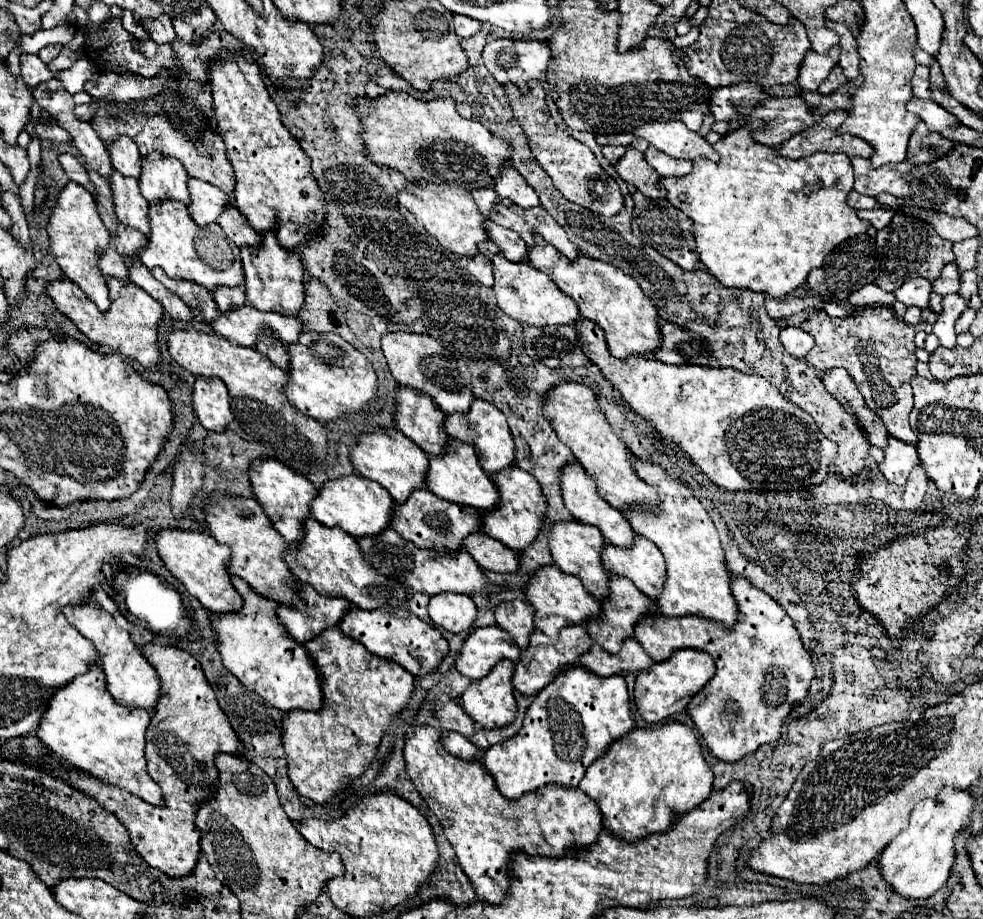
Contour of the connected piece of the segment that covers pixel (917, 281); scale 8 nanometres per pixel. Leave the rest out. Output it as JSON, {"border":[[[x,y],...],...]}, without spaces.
{"border":[[[913,278],[913,280],[905,282],[893,294],[905,306],[919,306],[921,310],[929,310],[929,294],[931,294],[931,290],[933,290],[933,284],[929,280],[925,280],[925,278]]]}

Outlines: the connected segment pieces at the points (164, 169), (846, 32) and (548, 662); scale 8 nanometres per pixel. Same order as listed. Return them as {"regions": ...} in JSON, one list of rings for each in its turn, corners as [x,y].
{"regions":[[[[153,154],[141,160],[139,188],[149,202],[177,200],[189,206],[187,182],[189,174],[185,172],[185,168],[179,164],[177,158]]],[[[827,20],[827,28],[833,28],[837,34],[839,34],[839,44],[841,44],[841,56],[839,56],[839,64],[843,68],[843,74],[853,80],[857,76],[861,76],[861,70],[859,70],[859,52],[857,52],[857,40],[855,36],[851,34],[851,30],[841,24],[841,22],[831,22]]],[[[585,626],[563,628],[557,638],[547,638],[541,630],[535,630],[531,634],[529,648],[521,654],[521,660],[515,666],[515,674],[513,674],[515,690],[521,692],[521,694],[527,694],[527,696],[535,696],[537,692],[541,692],[541,688],[549,686],[557,674],[575,666],[579,662],[579,658],[585,652],[589,652],[591,646],[593,646],[593,640],[589,638]]]]}

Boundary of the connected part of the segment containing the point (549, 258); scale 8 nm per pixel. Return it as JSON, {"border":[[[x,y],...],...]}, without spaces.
{"border":[[[539,236],[535,238],[535,248],[529,250],[529,260],[531,266],[545,272],[559,286],[559,290],[563,290],[577,302],[583,318],[593,320],[597,326],[603,328],[609,352],[613,356],[621,360],[625,360],[625,356],[653,356],[655,350],[661,346],[657,308],[643,294],[639,284],[619,268],[587,256],[569,262],[551,244],[541,242]]]}

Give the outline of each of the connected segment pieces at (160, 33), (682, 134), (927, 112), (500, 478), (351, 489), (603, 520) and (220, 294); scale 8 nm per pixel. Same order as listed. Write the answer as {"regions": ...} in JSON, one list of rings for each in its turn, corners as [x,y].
{"regions":[[[[159,16],[155,20],[143,20],[143,28],[149,32],[151,40],[157,44],[173,44],[177,40],[177,34],[173,30],[169,16]]],[[[681,120],[661,122],[661,124],[643,124],[633,132],[637,138],[647,140],[661,152],[673,156],[673,158],[687,158],[695,160],[699,156],[709,156],[711,160],[717,160],[717,152],[713,146],[697,132],[691,132],[681,124]]],[[[915,98],[915,100],[909,100],[907,104],[907,110],[917,114],[931,132],[943,132],[947,128],[957,128],[957,118],[949,112],[945,112],[945,108],[941,108],[937,102],[933,100],[921,100],[921,98]]],[[[517,466],[497,472],[495,476],[491,476],[491,480],[497,484],[501,500],[495,510],[491,510],[489,514],[485,512],[483,532],[503,542],[507,548],[515,552],[523,552],[533,544],[533,540],[537,540],[545,524],[545,496],[541,496],[541,486],[537,484],[537,480],[533,480],[533,476],[529,476],[529,472]]],[[[343,476],[339,480],[327,482],[319,490],[319,496],[311,502],[311,516],[317,522],[329,528],[339,526],[341,530],[345,530],[355,538],[379,536],[385,528],[391,526],[393,512],[395,512],[395,502],[389,496],[389,492],[377,482],[371,482],[363,476]]],[[[573,462],[573,464],[567,464],[563,468],[563,472],[561,472],[561,490],[563,490],[563,502],[565,502],[567,510],[573,514],[575,520],[597,526],[601,530],[601,534],[605,536],[605,540],[613,546],[619,546],[619,548],[633,546],[633,540],[635,540],[637,534],[633,532],[627,516],[621,510],[615,510],[609,502],[601,500],[601,496],[597,496],[597,484],[593,484],[593,476],[589,476],[585,472],[585,468],[581,468],[581,464]]],[[[219,288],[213,294],[219,312],[229,312],[233,308],[241,308],[245,306],[245,292],[243,288]]]]}

